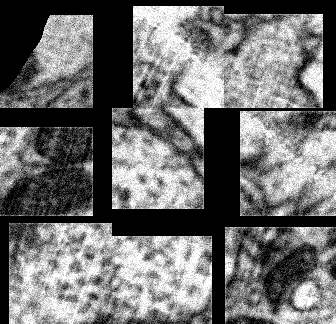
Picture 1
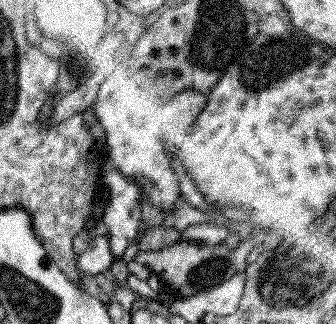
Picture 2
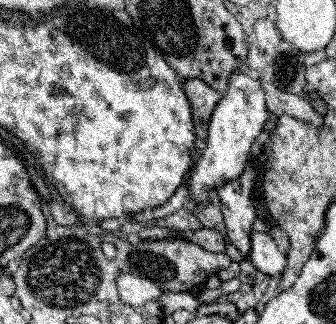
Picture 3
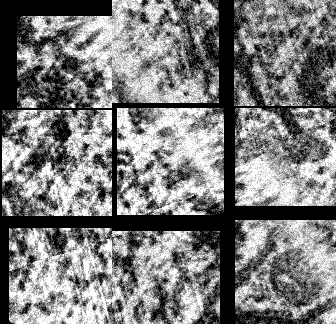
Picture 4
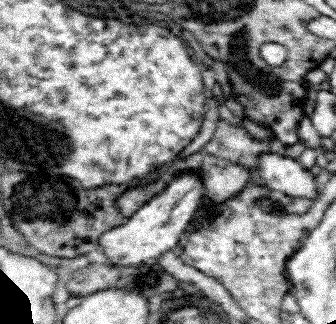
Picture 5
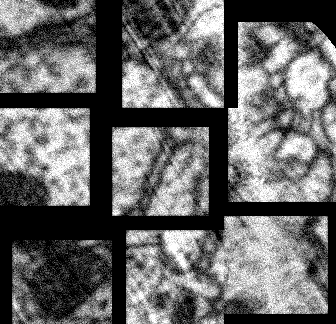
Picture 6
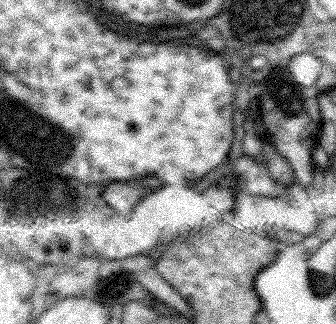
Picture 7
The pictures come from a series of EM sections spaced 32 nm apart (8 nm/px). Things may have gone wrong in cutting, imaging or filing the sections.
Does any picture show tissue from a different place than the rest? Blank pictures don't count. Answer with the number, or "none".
4

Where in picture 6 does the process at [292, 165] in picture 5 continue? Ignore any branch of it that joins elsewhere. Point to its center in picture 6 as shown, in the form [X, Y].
[295, 146]

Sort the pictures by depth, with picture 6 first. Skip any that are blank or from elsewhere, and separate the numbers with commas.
6, 2, 3, 7, 1, 5

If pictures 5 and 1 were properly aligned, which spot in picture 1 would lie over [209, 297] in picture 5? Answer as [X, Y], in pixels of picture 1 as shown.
[228, 33]

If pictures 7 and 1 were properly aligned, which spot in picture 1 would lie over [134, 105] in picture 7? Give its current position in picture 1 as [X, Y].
[127, 250]

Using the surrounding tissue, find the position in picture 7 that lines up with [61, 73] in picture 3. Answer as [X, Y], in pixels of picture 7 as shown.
[68, 92]

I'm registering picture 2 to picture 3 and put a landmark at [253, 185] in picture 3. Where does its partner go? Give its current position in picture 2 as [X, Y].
[103, 186]

